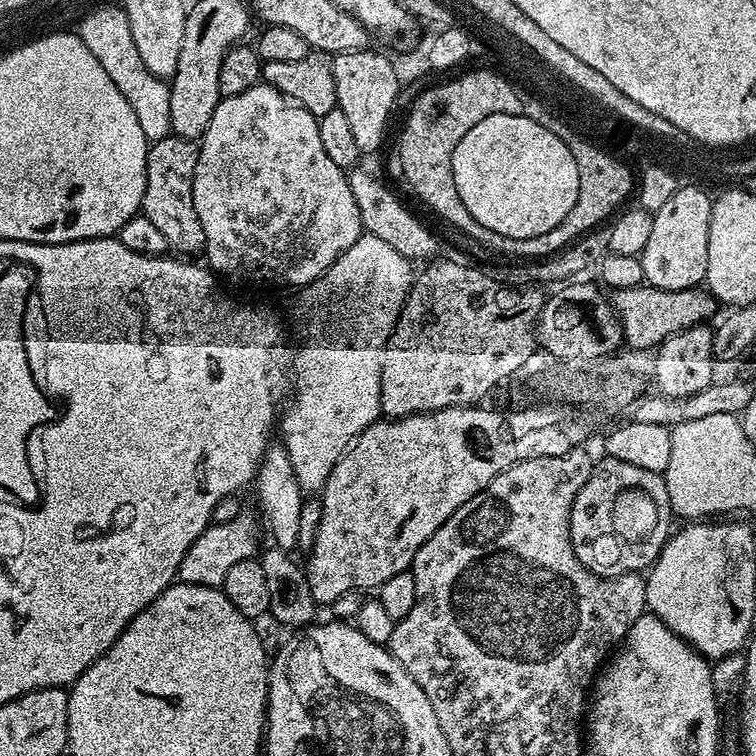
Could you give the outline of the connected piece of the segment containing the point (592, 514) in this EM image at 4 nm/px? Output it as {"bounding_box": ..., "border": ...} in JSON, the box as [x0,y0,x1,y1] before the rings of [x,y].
{"bounding_box":[570,458,674,576],"border":[[[611,458],[593,467],[590,478],[572,503],[570,514],[570,538],[574,546],[574,554],[582,566],[589,568],[599,576],[626,576],[630,572],[651,569],[660,557],[660,551],[670,539],[668,527],[674,521],[674,513],[670,506],[670,498],[666,490],[663,475],[650,470],[638,470],[638,466],[630,466],[630,462],[618,462]]]}

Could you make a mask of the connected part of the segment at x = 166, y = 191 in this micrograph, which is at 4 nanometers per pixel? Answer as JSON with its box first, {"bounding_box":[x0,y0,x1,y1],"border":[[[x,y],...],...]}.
{"bounding_box":[142,134,206,258],"border":[[[169,134],[166,138],[155,141],[149,147],[146,158],[146,194],[144,195],[142,215],[148,218],[150,222],[154,222],[159,233],[166,238],[168,247],[173,253],[183,254],[188,258],[195,257],[192,256],[195,252],[197,254],[203,253],[206,242],[202,222],[198,222],[198,210],[194,210],[194,170],[198,166],[199,153],[197,141]]]}

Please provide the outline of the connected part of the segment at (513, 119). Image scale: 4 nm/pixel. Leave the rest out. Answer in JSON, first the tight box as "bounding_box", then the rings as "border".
{"bounding_box":[454,114,580,240],"border":[[[494,114],[478,122],[468,131],[467,140],[460,144],[459,151],[454,152],[456,179],[461,195],[467,200],[468,208],[476,213],[478,222],[486,226],[486,230],[494,230],[506,238],[521,240],[534,238],[538,234],[546,234],[554,230],[574,210],[574,202],[578,198],[580,175],[574,162],[574,154],[546,126],[534,122],[530,117],[514,114]]]}

